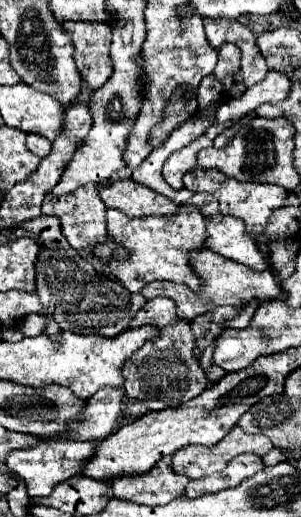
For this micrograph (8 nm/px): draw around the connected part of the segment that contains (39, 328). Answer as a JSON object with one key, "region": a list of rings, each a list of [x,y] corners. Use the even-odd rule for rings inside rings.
{"region":[[[37,313],[37,315],[25,315],[25,319],[21,319],[19,329],[25,337],[37,337],[45,331],[45,315]]]}

